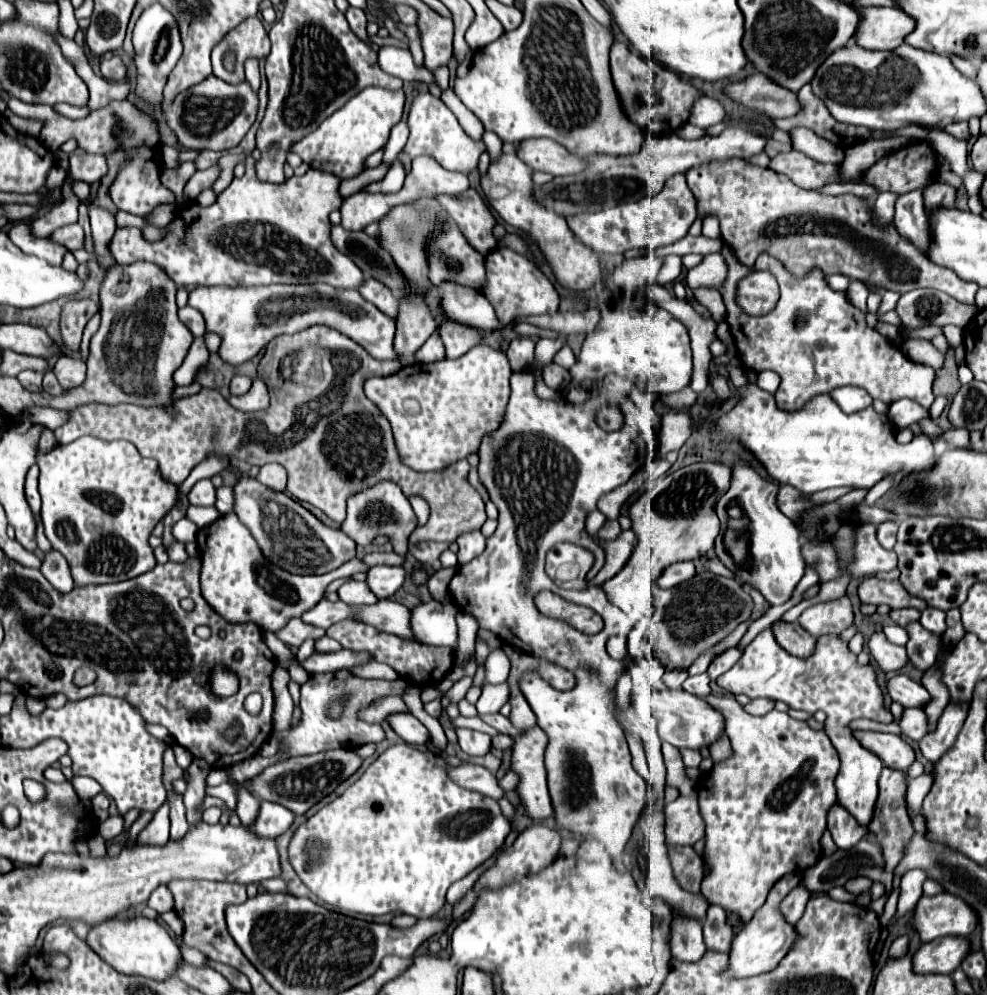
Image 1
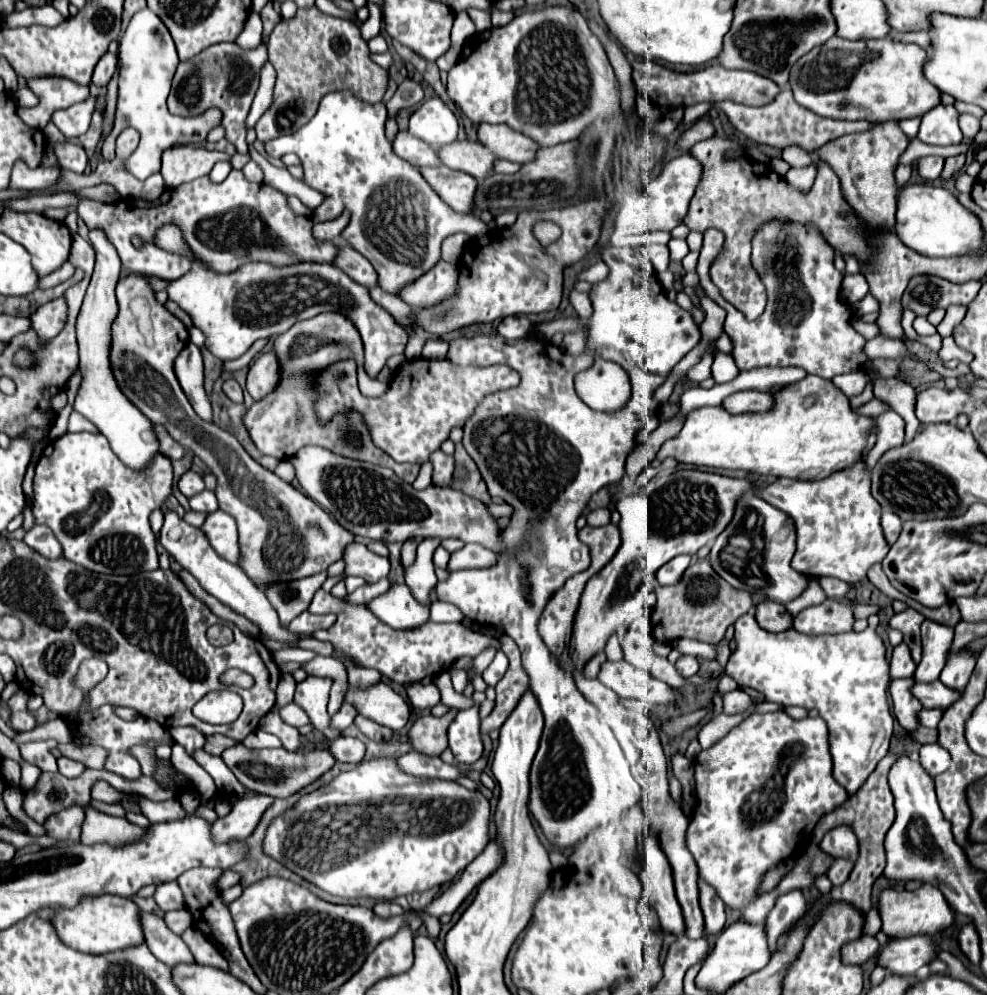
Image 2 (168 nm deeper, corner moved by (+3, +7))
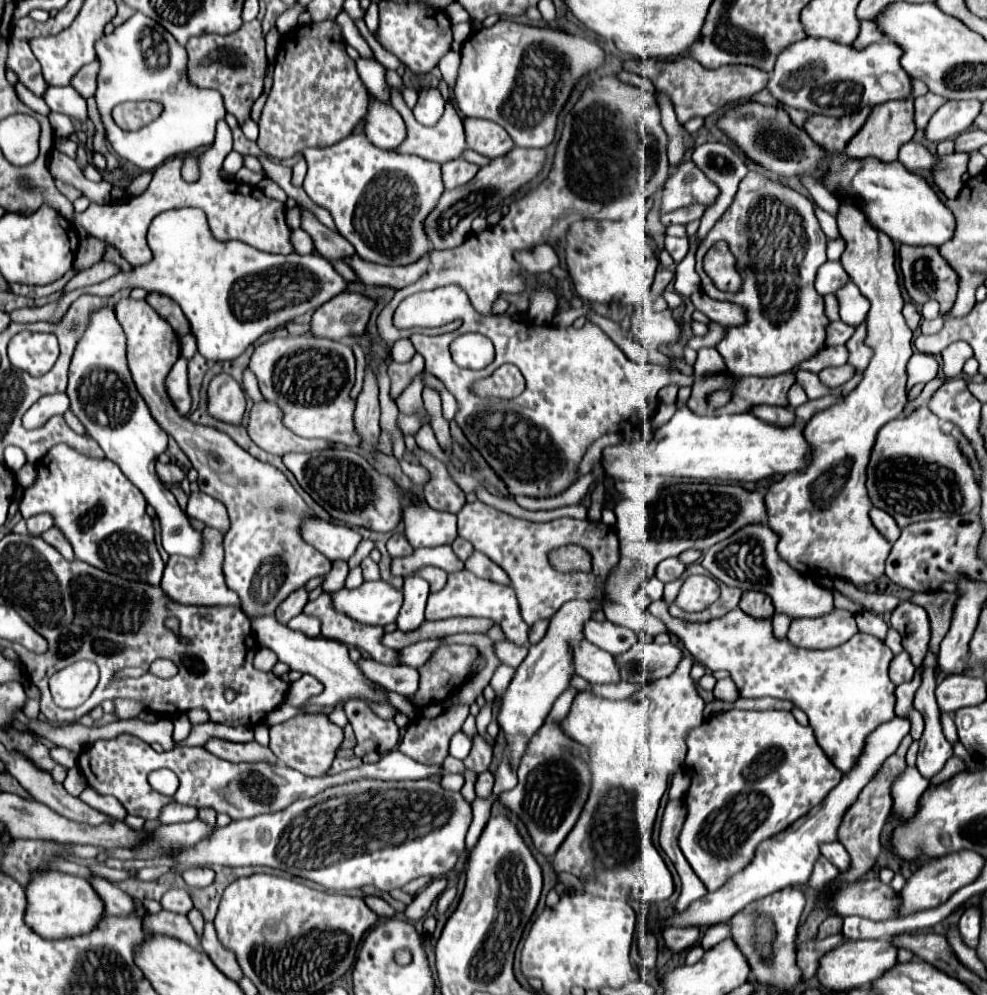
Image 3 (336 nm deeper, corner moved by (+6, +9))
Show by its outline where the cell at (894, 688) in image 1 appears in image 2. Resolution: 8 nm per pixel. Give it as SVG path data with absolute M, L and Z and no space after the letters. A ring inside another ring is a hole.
M935 680L931 684L915 684L911 688L913 696L917 696L923 704L923 708L949 708L955 700L959 700L961 692L955 692L953 688L947 688L941 680Z

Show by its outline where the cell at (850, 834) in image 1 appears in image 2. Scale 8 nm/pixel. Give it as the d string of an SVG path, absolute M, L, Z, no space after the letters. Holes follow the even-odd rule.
M839 826L829 830L821 844L823 852L827 852L827 856L831 858L847 858L847 860L857 860L859 854L859 846L857 846L857 838L853 834L851 828L847 826Z

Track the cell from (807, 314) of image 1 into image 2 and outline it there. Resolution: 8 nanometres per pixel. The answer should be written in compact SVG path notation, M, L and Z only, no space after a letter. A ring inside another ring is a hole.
M771 220L763 222L755 230L751 240L751 264L765 284L767 306L765 312L753 322L729 304L709 278L709 266L717 256L715 248L721 248L725 240L723 234L719 230L707 230L703 236L697 274L705 294L727 312L723 332L731 338L731 356L739 370L753 370L761 366L799 366L805 368L807 374L817 374L821 378L865 370L865 338L851 328L849 320L853 310L839 296L843 274L833 266L835 250L823 240L819 228L791 220Z

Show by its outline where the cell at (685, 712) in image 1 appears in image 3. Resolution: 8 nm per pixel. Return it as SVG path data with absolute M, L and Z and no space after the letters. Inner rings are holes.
M588 640L580 642L580 650L576 650L576 674L582 676L584 680L588 680L590 684L618 684L620 676L618 676L618 666L612 654L604 652L602 648L590 644Z

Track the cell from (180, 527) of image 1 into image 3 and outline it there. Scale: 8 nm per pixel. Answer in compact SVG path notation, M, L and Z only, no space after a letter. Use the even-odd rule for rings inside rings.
M192 492L190 494L186 514L194 520L204 522L210 528L228 530L228 514L226 514L224 504L214 500L212 496L208 496L204 492Z

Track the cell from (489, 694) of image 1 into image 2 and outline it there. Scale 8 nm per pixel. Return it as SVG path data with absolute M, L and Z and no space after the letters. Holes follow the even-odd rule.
M479 708L461 710L449 726L449 748L457 762L477 762L483 752L479 738Z

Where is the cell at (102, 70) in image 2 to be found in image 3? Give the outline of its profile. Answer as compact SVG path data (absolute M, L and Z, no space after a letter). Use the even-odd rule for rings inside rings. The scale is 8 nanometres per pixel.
M96 60L96 62L84 66L84 70L80 70L80 74L76 74L76 78L72 78L72 86L74 86L84 98L94 96L94 92L96 92L98 70L100 70L100 62Z

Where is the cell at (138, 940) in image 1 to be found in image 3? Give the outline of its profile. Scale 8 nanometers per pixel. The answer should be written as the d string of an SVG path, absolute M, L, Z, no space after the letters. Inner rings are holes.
M42 872L26 886L28 894L28 924L46 940L64 940L82 934L90 934L98 928L104 916L104 902L92 884L84 878L62 874L62 872Z

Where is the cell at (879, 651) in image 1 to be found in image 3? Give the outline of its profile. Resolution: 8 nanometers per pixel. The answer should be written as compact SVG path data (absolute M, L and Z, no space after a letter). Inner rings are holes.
M900 652L892 658L890 662L890 680L894 684L902 684L902 682L910 682L914 678L916 666L910 662L906 652Z

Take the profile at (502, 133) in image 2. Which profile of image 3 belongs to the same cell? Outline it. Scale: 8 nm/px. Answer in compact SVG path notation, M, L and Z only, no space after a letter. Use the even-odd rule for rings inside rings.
M466 118L464 120L464 130L466 130L468 148L486 156L486 158L490 158L490 160L500 158L500 156L508 154L508 150L514 148L514 142L508 136L508 132L492 120Z

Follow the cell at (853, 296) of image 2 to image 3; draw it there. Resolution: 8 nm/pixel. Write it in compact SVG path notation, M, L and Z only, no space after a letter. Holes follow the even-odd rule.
M826 262L816 276L816 290L826 296L826 294L836 294L842 286L846 286L850 278L846 276L846 270L840 266L840 262Z

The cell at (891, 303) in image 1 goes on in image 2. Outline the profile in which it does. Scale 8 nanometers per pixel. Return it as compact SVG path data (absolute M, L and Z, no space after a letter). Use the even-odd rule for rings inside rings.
M867 294L863 300L859 300L857 304L853 304L851 308L853 308L853 312L857 310L857 314L871 314L871 312L879 310L879 302L871 294Z

